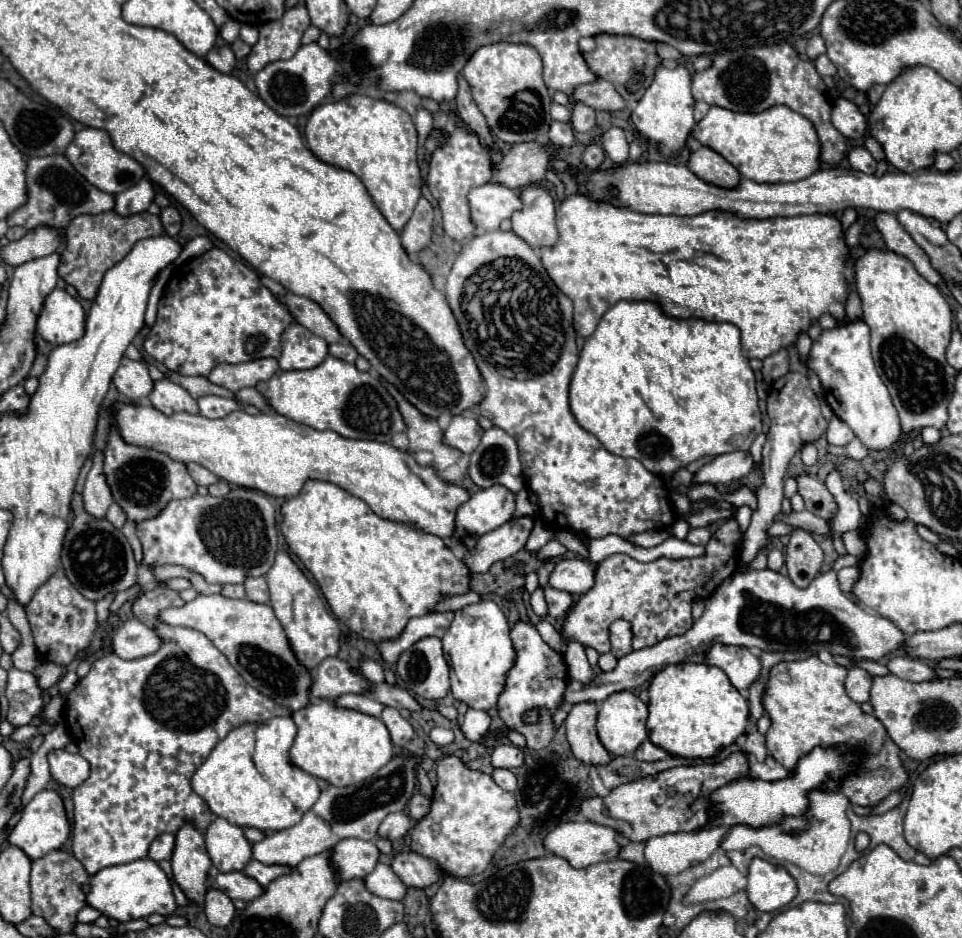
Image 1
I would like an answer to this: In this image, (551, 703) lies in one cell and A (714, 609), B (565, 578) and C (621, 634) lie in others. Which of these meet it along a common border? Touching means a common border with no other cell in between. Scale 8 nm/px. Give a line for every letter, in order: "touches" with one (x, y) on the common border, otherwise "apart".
A: touches (564, 693)
B: apart
C: apart

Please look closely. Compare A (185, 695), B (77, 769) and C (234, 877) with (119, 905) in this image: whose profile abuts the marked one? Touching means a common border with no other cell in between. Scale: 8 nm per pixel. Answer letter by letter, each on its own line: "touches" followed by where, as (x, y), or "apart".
A: touches (117, 864)
B: apart
C: apart

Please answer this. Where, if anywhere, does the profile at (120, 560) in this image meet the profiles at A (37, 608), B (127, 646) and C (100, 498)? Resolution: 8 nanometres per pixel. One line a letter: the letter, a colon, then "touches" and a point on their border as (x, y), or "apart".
A: touches (74, 587)
B: apart
C: touches (88, 511)

